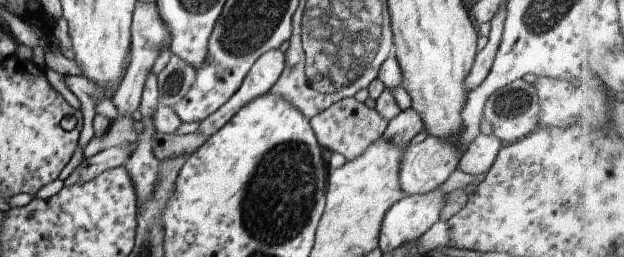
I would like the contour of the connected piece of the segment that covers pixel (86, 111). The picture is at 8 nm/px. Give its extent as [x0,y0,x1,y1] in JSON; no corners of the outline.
[64,76,117,148]

